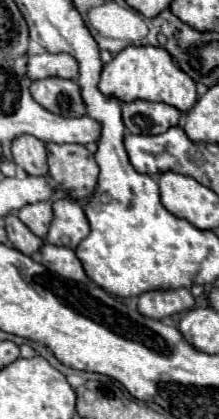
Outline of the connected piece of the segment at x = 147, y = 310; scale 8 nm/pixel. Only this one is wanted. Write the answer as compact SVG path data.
M175 288L175 290L149 290L143 292L137 300L137 310L143 316L161 320L171 314L185 312L193 308L195 298L187 288Z

